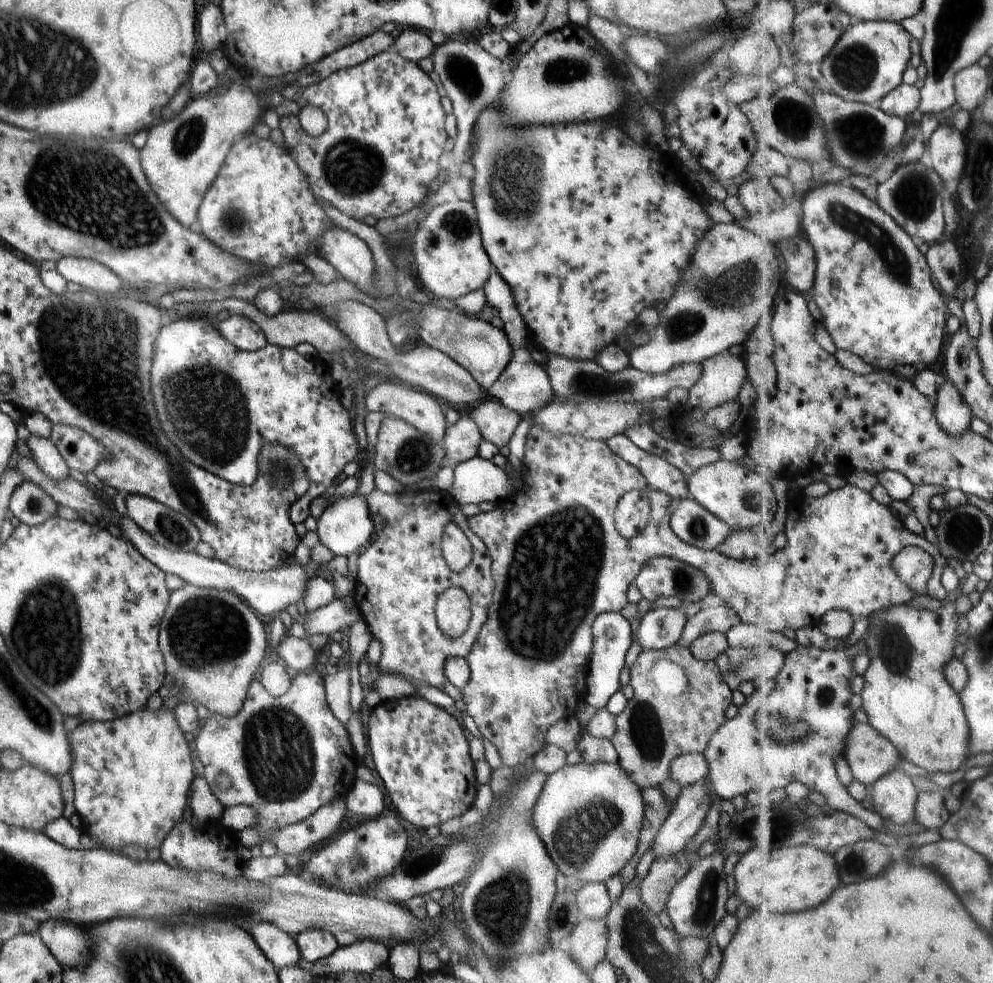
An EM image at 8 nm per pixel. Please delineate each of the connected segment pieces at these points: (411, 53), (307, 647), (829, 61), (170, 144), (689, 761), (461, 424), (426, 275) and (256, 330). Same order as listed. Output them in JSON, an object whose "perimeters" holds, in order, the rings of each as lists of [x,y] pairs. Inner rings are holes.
{"perimeters":[[[[415,29],[401,32],[388,51],[394,51],[402,58],[417,63],[418,60],[431,56],[435,48],[436,45],[432,43],[427,32]]],[[[287,632],[281,638],[274,656],[290,668],[302,672],[314,664],[315,651],[308,638],[299,639]]],[[[864,21],[854,24],[839,40],[839,44],[824,60],[824,77],[834,92],[869,105],[879,104],[905,82],[906,69],[913,57],[915,37],[902,23],[894,21]]],[[[241,82],[232,83],[226,94],[191,100],[171,121],[160,120],[147,131],[147,143],[140,149],[141,165],[164,208],[182,226],[197,221],[197,212],[206,191],[214,182],[232,146],[251,132],[260,120],[262,102]]],[[[698,753],[676,757],[669,768],[669,780],[679,787],[694,784],[696,781],[704,781],[708,774],[707,760]]],[[[464,416],[458,422],[447,425],[443,438],[443,449],[452,467],[478,455],[478,446],[482,440],[476,423]]],[[[451,201],[434,207],[415,227],[412,236],[412,252],[416,264],[416,274],[424,291],[432,292],[435,298],[456,300],[471,292],[483,289],[486,281],[495,272],[491,260],[484,250],[477,212],[472,201]]],[[[231,314],[229,318],[218,322],[216,328],[233,347],[241,351],[257,351],[269,343],[263,330],[243,316]]]]}

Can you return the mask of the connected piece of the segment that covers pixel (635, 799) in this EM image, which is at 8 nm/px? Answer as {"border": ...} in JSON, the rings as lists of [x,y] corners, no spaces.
{"border":[[[583,761],[576,765],[564,764],[564,766],[560,767],[558,770],[548,772],[548,778],[531,812],[531,824],[535,827],[535,831],[539,834],[540,840],[544,843],[550,858],[556,863],[558,870],[560,870],[562,874],[565,874],[569,880],[580,880],[580,882],[585,882],[585,884],[604,883],[608,878],[619,875],[620,871],[627,865],[627,862],[634,856],[637,849],[640,829],[643,827],[643,808],[641,790],[632,782],[631,778],[628,778],[628,775],[620,768],[617,762],[586,763]]]}

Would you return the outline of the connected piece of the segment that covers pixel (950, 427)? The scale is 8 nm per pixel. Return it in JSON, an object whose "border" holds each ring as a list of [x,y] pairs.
{"border":[[[951,378],[940,387],[936,405],[940,424],[950,434],[961,435],[970,430],[975,417],[973,408]]]}

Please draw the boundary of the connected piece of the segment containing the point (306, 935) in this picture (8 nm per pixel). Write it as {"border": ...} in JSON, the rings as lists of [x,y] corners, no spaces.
{"border":[[[308,929],[294,937],[300,956],[314,964],[317,960],[330,956],[338,947],[336,937],[331,932]]]}

